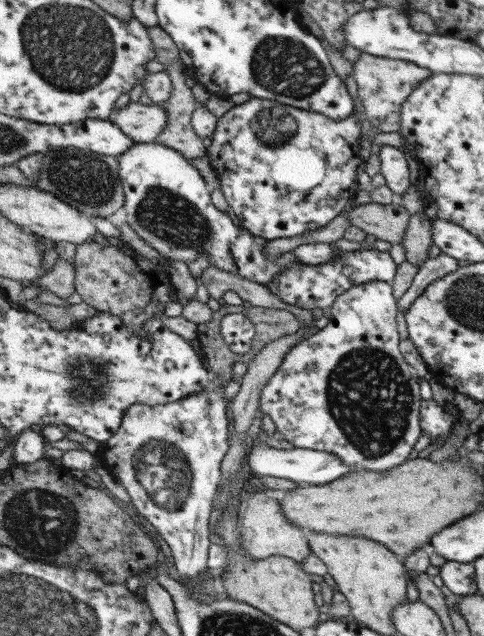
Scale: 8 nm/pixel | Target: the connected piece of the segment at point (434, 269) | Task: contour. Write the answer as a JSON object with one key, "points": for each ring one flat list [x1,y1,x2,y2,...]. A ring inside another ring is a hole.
{"points":[[441,253,435,258,428,258,420,266,411,286,397,302,397,308,406,314,412,303,426,290,426,287,437,278,442,278,460,267,462,262]]}

